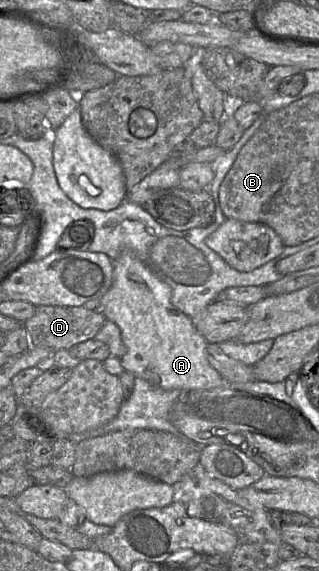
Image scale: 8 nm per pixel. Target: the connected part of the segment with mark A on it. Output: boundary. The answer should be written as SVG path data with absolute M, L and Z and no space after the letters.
M123 250L120 255L113 260L113 283L111 288L100 299L103 306L103 313L108 321L114 322L121 331L123 343L126 347L126 353L121 358L124 369L134 375L147 380L152 385L160 387L166 391L188 391L188 390L210 390L224 385L224 380L221 375L210 365L206 356L207 342L203 336L197 331L193 320L186 314L178 310L171 302L171 287L165 282L158 279L145 266L145 264L131 250Z

